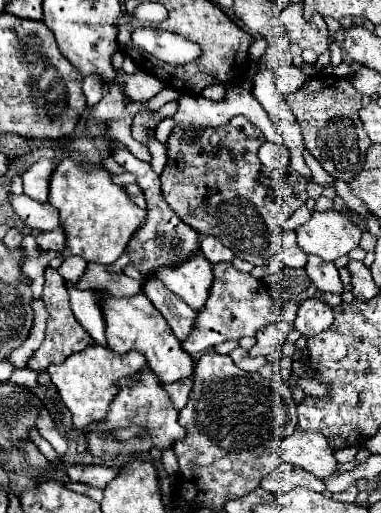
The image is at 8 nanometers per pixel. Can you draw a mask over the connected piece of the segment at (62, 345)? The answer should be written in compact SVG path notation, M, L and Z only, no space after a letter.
M52 267L46 269L46 283L44 283L44 293L42 293L42 301L46 303L46 309L48 309L48 325L46 325L46 337L44 337L44 343L32 353L30 361L28 361L28 367L34 369L38 373L38 383L44 385L48 389L48 399L54 401L56 405L56 399L58 399L58 393L56 393L56 387L52 385L50 377L46 375L46 369L50 365L60 365L64 359L68 359L72 353L76 351L82 351L86 349L88 345L94 345L94 339L86 333L86 329L76 321L76 317L72 315L72 309L70 309L70 301L68 301L68 291L66 291L66 283L64 279L60 277L60 273Z

